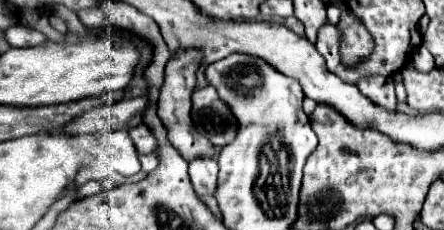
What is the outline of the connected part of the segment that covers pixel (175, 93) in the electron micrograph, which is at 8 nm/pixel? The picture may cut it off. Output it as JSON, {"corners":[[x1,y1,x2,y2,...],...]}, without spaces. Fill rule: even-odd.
{"corners":[[180,47,174,55,170,55,170,61,164,67,164,83,160,87,160,97,158,97,158,117,168,131,168,141,186,161,202,159,204,155,216,153,212,143,208,143,208,139,204,139,196,131,192,117,190,117,192,93,196,87,196,71,198,71,200,63,202,63,202,53,198,49,182,49]]}

